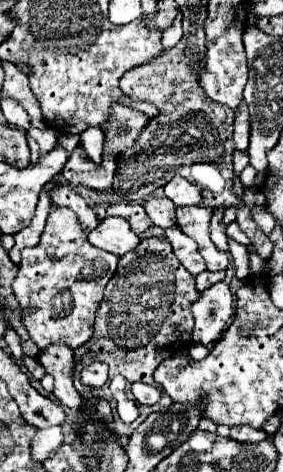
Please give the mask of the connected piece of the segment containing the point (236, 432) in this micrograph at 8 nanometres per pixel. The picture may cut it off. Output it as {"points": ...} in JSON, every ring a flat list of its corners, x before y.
{"points":[[233,426,231,428,231,438,237,442,261,442,267,438,265,430,261,428,251,428,251,426]]}

